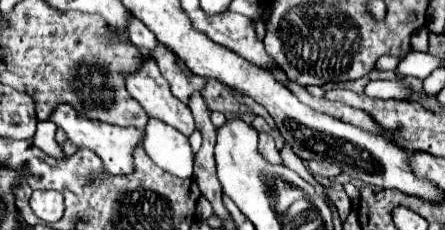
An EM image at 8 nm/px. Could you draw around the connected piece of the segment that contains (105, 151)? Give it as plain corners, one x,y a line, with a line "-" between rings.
60,103
60,107
56,107
56,111
52,111
50,121
56,123
60,129
64,129
64,133
68,135
68,139
78,145
78,147
88,147
92,149
96,155
102,157
104,161
104,171
110,175
126,175
134,171
132,165
132,149
142,141
144,131
136,129
136,127
116,127
110,123
100,123
98,119
88,119
86,115
80,115
78,111
74,111
74,107
68,107
68,103

